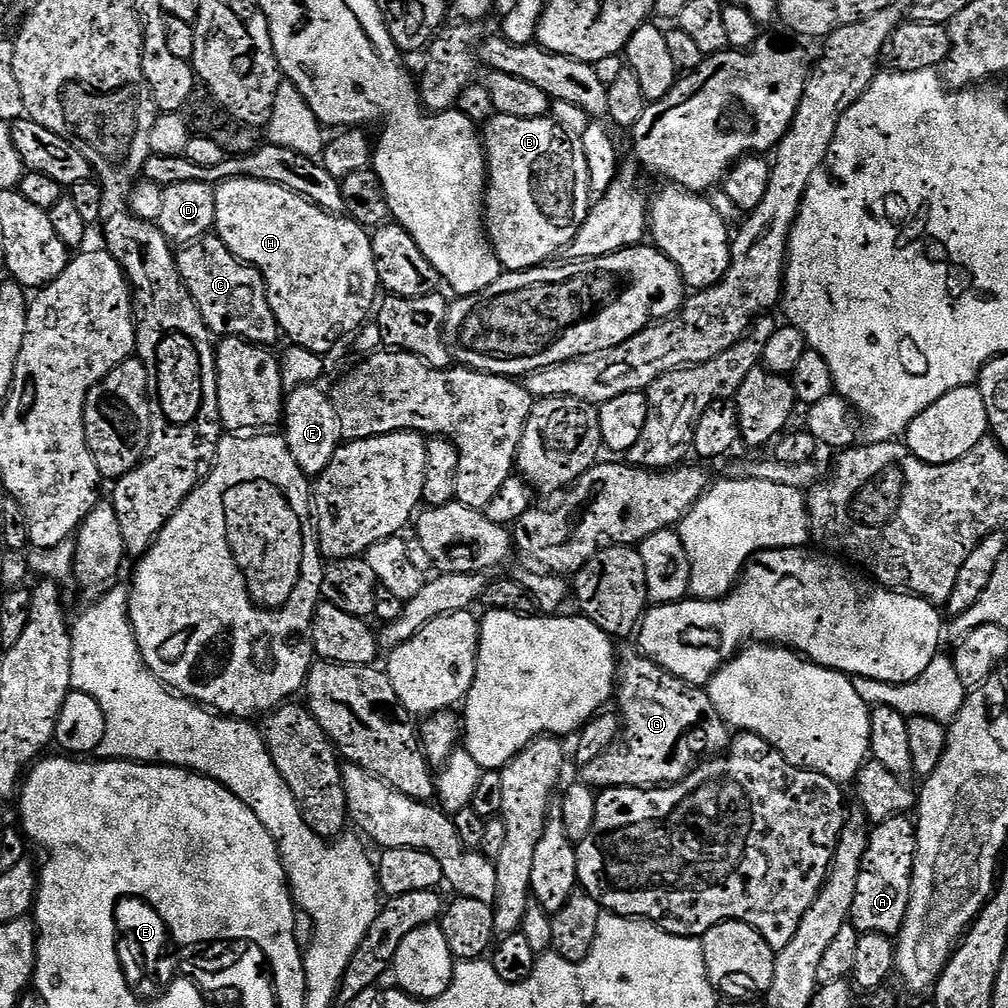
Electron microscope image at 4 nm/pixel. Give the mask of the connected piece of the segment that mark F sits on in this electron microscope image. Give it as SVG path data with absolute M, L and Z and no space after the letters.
M304 384L298 390L287 393L282 417L282 435L288 443L294 462L298 462L305 476L315 478L324 472L342 443L338 414L332 405L331 395L327 391L323 392L316 384Z

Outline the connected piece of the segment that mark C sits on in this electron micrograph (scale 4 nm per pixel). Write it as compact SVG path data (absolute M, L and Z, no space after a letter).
M209 234L203 240L185 244L175 255L182 282L208 323L208 329L217 337L241 336L261 346L272 346L276 339L281 339L280 323L274 318L274 310L270 310L263 274L238 259L219 236Z

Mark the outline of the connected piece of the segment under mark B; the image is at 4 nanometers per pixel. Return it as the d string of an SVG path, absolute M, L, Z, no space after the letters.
M497 114L483 125L482 143L488 158L486 227L501 269L504 272L527 272L529 268L547 265L551 256L563 253L571 244L586 222L594 200L581 141L548 116L510 118Z

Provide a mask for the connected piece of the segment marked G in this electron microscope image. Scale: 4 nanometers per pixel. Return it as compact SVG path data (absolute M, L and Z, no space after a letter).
M639 651L623 653L618 664L618 700L622 713L622 735L594 762L579 769L579 779L593 790L606 788L658 788L676 786L691 777L693 770L705 758L716 758L727 752L730 725L720 717L720 711L703 687L688 684L670 674L660 664Z

